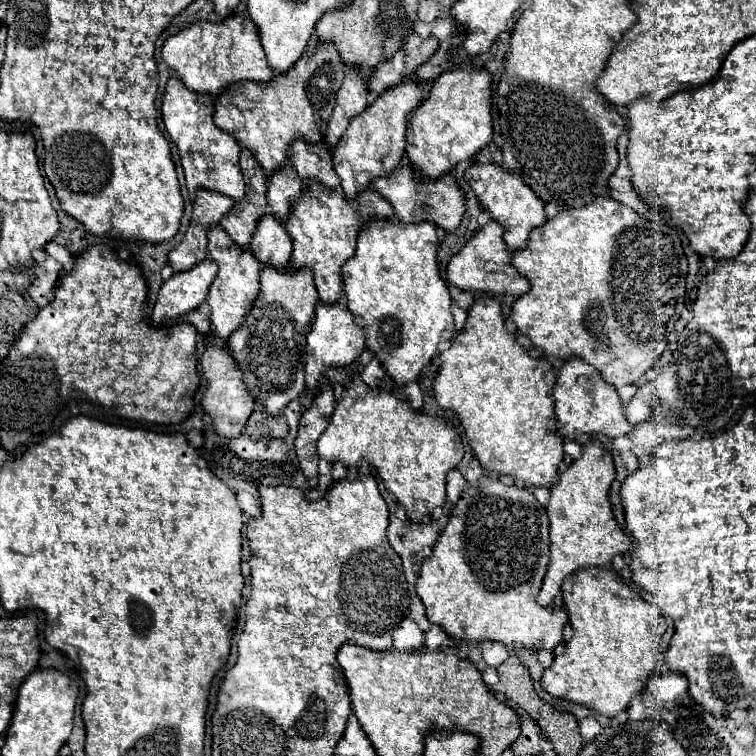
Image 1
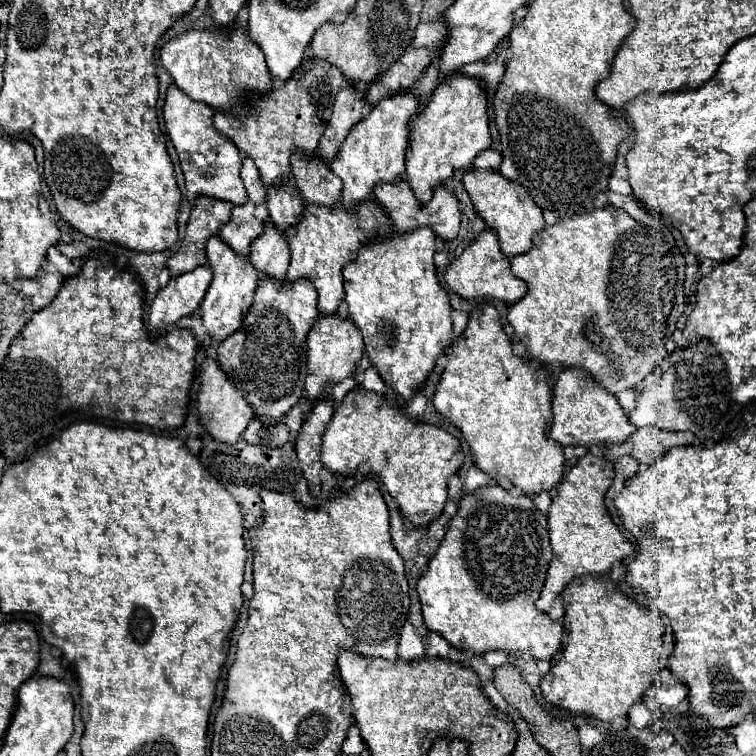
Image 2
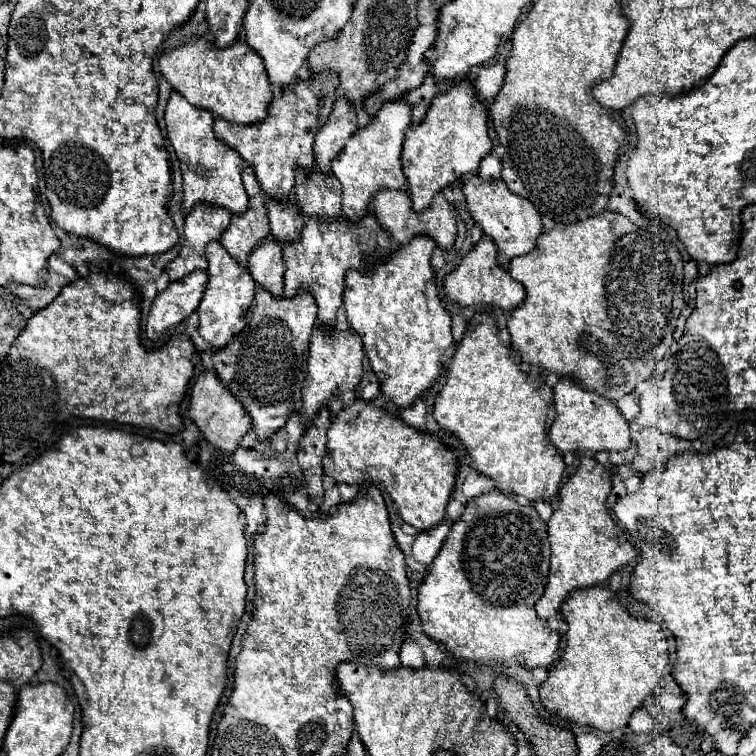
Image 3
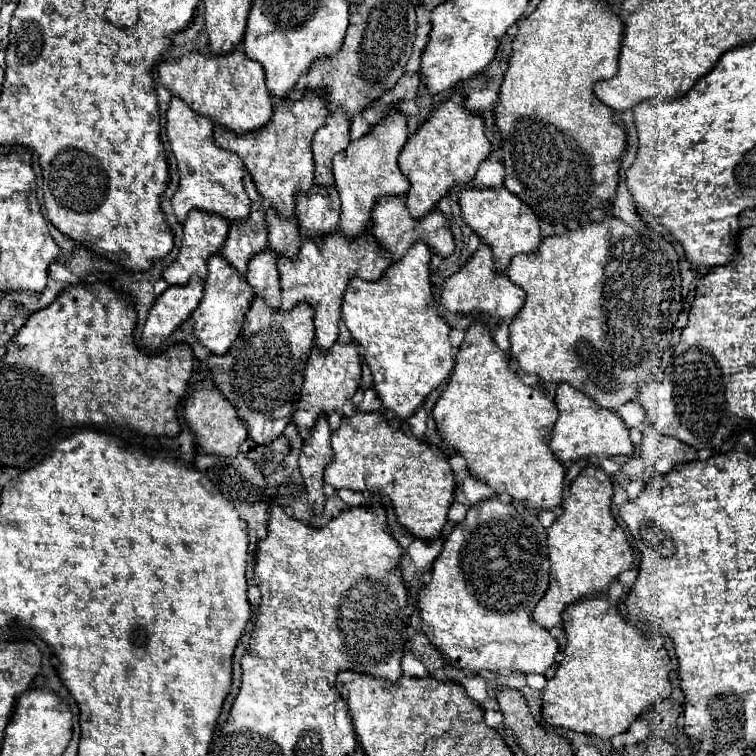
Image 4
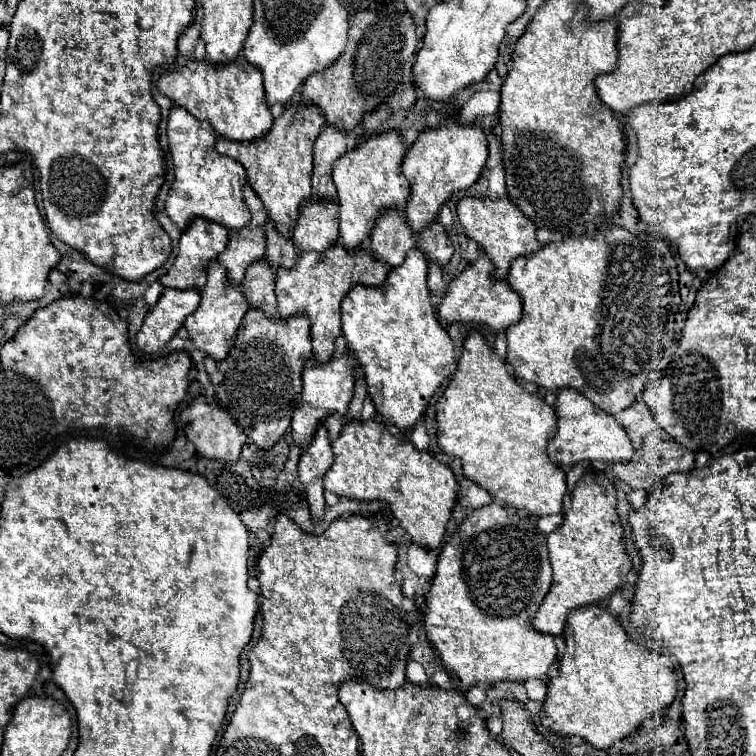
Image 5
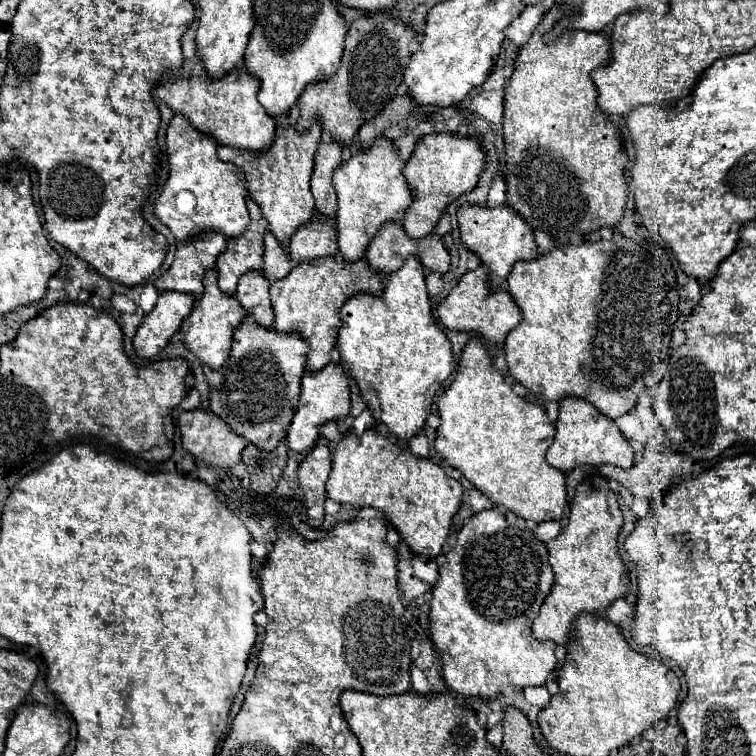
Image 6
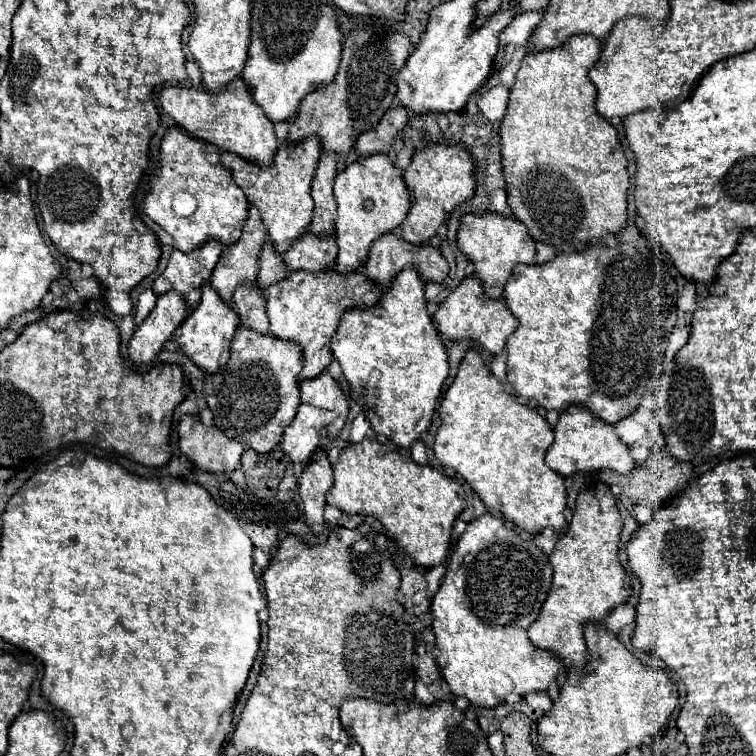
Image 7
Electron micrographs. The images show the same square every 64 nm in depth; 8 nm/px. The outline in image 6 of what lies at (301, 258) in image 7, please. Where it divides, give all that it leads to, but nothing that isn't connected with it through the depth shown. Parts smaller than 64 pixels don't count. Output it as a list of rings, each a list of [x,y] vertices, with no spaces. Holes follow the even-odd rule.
[[[318,214],[312,216],[308,224],[302,226],[292,236],[292,242],[288,246],[288,254],[296,264],[302,262],[314,262],[320,258],[336,256],[338,254],[338,242],[336,242],[336,224],[334,220],[324,222]]]

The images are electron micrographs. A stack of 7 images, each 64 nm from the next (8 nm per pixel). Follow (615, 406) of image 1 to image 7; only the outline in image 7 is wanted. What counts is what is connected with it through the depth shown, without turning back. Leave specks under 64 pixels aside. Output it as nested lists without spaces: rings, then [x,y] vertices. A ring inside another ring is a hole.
[[[570,406],[568,412],[560,414],[560,420],[554,428],[554,442],[546,452],[546,464],[564,478],[574,476],[576,472],[596,472],[600,468],[612,468],[618,474],[630,474],[636,466],[628,454],[628,446],[620,442],[614,432],[614,426],[596,420],[584,406]]]

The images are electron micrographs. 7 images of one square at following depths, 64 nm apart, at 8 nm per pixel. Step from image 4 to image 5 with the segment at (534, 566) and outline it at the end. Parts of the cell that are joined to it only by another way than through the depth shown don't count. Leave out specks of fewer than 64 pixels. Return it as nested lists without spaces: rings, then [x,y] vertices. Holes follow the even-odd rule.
[[[492,502],[490,506],[474,510],[440,550],[436,576],[430,586],[424,630],[432,646],[440,652],[444,670],[460,692],[478,684],[492,688],[498,682],[544,678],[556,660],[554,638],[540,636],[532,626],[538,606],[552,584],[546,538],[532,526],[532,522],[534,518],[526,514],[512,514],[510,518],[504,506]]]

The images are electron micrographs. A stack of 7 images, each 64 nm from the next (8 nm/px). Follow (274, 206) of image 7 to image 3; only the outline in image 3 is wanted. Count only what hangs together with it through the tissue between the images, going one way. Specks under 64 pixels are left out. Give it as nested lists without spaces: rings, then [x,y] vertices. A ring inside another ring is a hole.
[[[320,78],[320,82],[294,82],[288,86],[288,90],[272,100],[266,120],[250,126],[236,126],[216,118],[214,134],[246,160],[246,164],[254,170],[264,194],[268,194],[272,200],[288,202],[298,170],[314,170],[314,136],[328,120],[334,102],[336,78]]]

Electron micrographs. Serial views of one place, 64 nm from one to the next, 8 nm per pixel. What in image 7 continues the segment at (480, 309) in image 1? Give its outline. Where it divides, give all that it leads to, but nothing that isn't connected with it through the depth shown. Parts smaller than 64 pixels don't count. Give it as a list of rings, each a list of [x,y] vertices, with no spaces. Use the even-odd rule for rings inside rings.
[[[470,350],[460,362],[458,374],[442,398],[440,418],[442,418],[442,424],[436,432],[434,456],[444,468],[452,468],[470,484],[470,488],[482,498],[490,514],[496,514],[508,522],[514,522],[514,526],[518,526],[528,534],[542,534],[542,530],[546,530],[548,526],[556,534],[564,530],[566,526],[564,478],[558,476],[544,462],[544,454],[554,440],[554,432],[536,408],[520,404],[516,396],[506,392],[506,388],[484,366],[484,360],[476,350]]]

